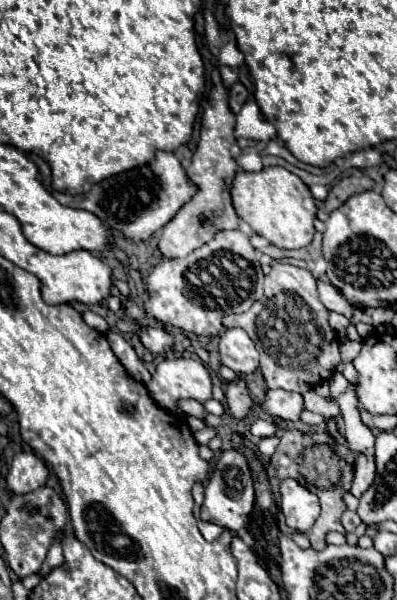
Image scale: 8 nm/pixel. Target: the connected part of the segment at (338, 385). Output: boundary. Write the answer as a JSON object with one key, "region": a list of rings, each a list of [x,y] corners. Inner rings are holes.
{"region":[[[341,372],[333,374],[333,378],[329,380],[329,386],[331,386],[331,396],[333,398],[339,398],[343,392],[349,390],[349,382],[345,380],[345,376]]]}

